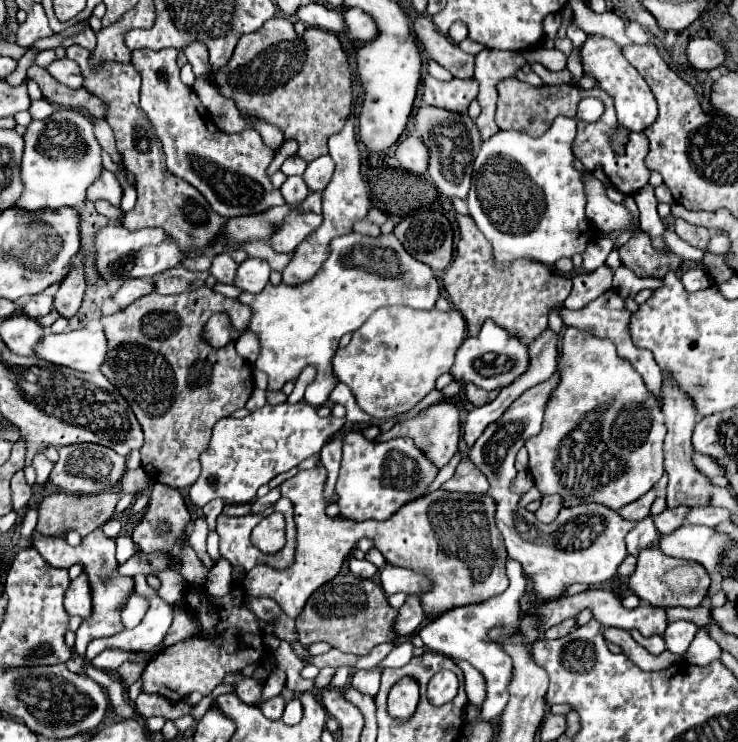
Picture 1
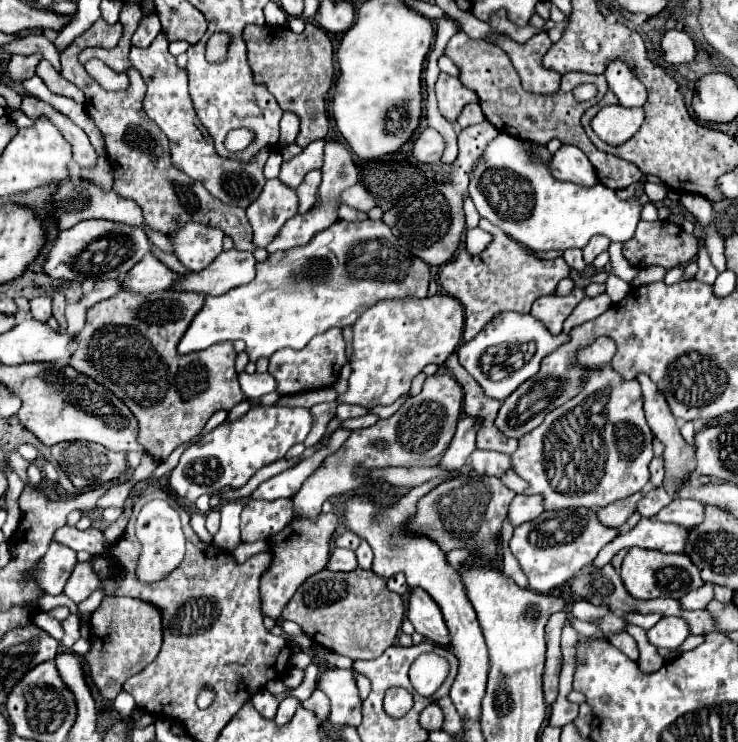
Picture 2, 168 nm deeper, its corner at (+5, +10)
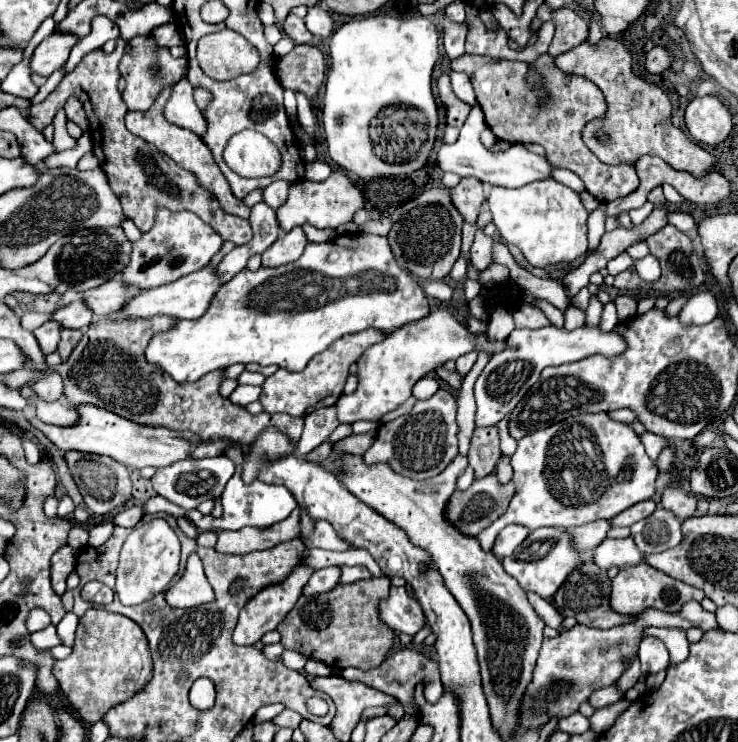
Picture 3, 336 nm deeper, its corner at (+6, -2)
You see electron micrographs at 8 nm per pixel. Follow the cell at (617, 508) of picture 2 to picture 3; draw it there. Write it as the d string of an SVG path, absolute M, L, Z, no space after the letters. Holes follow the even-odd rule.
M595 520L577 528L567 530L573 538L577 548L581 548L581 552L593 552L597 548L597 544L601 544L607 538L607 532L611 530L609 520Z

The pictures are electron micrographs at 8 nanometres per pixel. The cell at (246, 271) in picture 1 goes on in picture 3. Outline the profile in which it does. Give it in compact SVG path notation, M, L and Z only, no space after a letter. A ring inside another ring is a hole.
M207 266L199 272L183 276L171 284L143 290L133 300L129 300L129 304L123 310L123 318L151 318L157 314L165 314L165 316L173 316L179 320L195 320L207 312L213 296L219 292L221 286L223 286L223 282L221 282L219 274L211 266Z

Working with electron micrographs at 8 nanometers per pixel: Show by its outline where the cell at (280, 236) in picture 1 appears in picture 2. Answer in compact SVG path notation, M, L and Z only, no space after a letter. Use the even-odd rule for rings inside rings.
M278 178L268 180L254 204L246 208L248 222L254 230L254 244L266 248L284 222L298 212L298 196Z

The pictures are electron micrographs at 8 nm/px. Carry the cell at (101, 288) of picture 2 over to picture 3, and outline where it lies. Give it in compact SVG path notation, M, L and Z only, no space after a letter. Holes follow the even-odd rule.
M77 300L77 302L67 304L65 308L59 308L51 318L57 320L65 328L85 330L93 320L93 312L89 310L89 306L83 300Z

